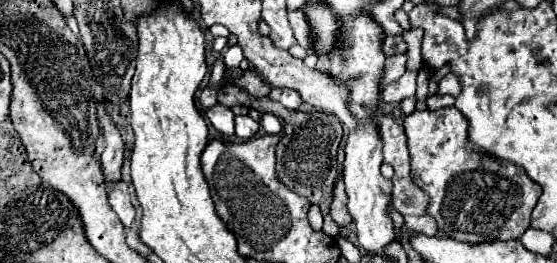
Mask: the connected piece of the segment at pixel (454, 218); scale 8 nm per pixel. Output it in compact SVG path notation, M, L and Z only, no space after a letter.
M455 106L441 108L435 112L415 110L413 114L405 116L403 126L405 126L407 146L411 154L411 178L415 184L423 188L423 192L429 194L431 202L429 202L427 214L431 214L437 220L441 234L469 244L481 244L491 240L511 240L511 238L523 236L523 232L529 226L531 212L541 194L541 186L533 182L525 174L525 170L521 170L515 164L501 162L485 152L471 150L471 142L467 140L467 120Z

